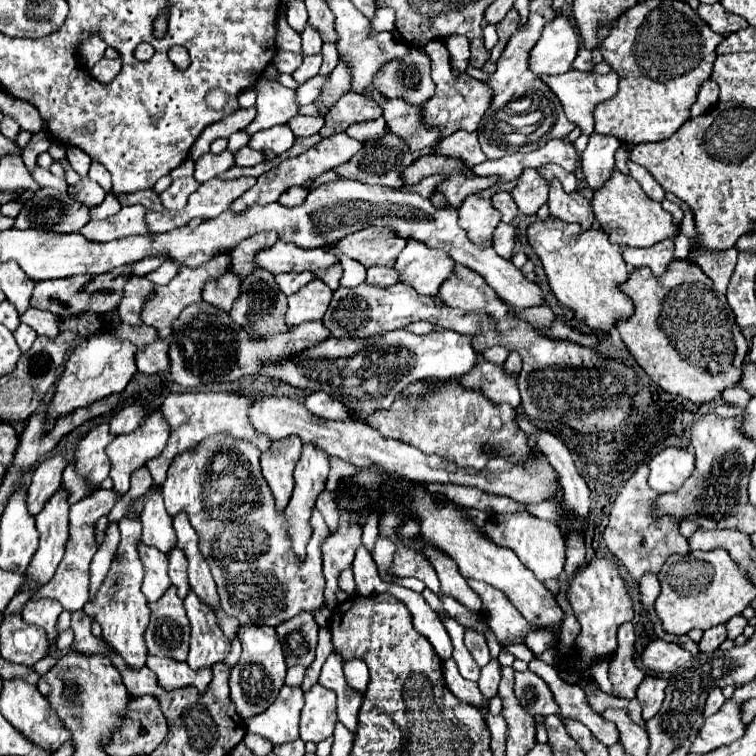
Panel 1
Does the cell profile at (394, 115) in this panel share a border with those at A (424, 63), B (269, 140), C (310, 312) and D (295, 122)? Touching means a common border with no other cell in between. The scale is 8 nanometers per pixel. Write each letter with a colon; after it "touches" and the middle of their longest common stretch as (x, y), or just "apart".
A: touches (401, 99)
B: apart
C: apart
D: apart

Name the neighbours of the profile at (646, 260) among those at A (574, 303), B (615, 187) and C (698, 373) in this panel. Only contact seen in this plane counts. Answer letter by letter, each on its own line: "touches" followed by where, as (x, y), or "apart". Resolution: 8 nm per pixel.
A: touches (625, 260)
B: touches (648, 246)
C: touches (652, 271)

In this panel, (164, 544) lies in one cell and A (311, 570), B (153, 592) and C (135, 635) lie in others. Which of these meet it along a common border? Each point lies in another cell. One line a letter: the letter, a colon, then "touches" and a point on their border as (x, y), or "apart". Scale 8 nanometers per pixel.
A: touches (165, 506)
B: touches (154, 548)
C: touches (141, 530)

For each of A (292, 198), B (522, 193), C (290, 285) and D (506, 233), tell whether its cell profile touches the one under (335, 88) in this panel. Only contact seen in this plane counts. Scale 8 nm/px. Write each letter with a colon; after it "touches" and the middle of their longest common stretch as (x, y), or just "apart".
A: apart
B: apart
C: apart
D: apart

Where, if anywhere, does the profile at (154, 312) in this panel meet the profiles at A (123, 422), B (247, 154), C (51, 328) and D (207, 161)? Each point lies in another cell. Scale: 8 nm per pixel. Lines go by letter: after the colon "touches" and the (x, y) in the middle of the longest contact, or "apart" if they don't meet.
A: apart
B: apart
C: apart
D: apart

